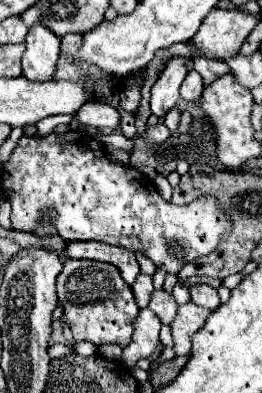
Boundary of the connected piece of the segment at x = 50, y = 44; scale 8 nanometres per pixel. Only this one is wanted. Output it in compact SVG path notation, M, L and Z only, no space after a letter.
M36 24L26 36L26 52L22 56L22 74L32 82L50 82L60 56L60 38L48 28Z

